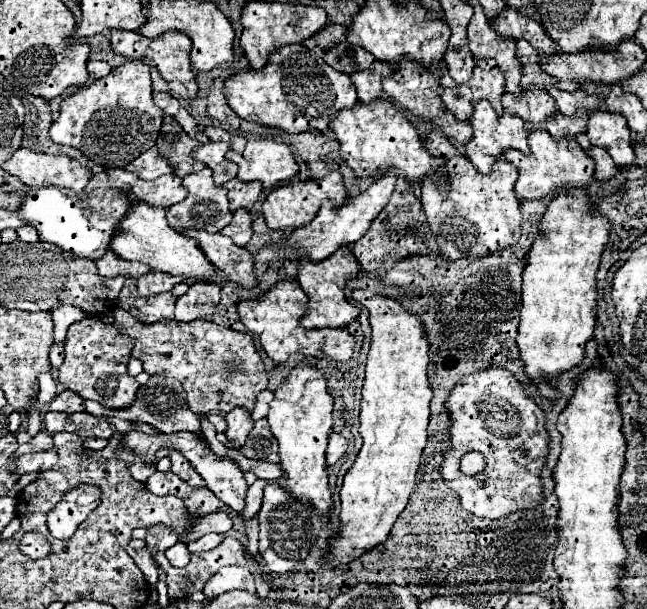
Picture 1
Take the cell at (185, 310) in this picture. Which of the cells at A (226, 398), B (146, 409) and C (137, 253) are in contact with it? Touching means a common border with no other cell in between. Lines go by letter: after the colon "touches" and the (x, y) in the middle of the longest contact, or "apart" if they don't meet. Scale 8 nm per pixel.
A: touches (190, 320)
B: apart
C: touches (204, 281)

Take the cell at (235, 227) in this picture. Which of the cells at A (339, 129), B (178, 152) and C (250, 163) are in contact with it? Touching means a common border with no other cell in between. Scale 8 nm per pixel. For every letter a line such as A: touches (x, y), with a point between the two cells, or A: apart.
A: apart
B: apart
C: apart

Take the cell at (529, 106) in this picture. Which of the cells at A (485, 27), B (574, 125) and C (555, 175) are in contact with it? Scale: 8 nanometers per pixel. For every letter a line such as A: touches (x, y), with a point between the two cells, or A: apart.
A: touches (515, 95)
B: touches (550, 118)
C: touches (536, 127)

